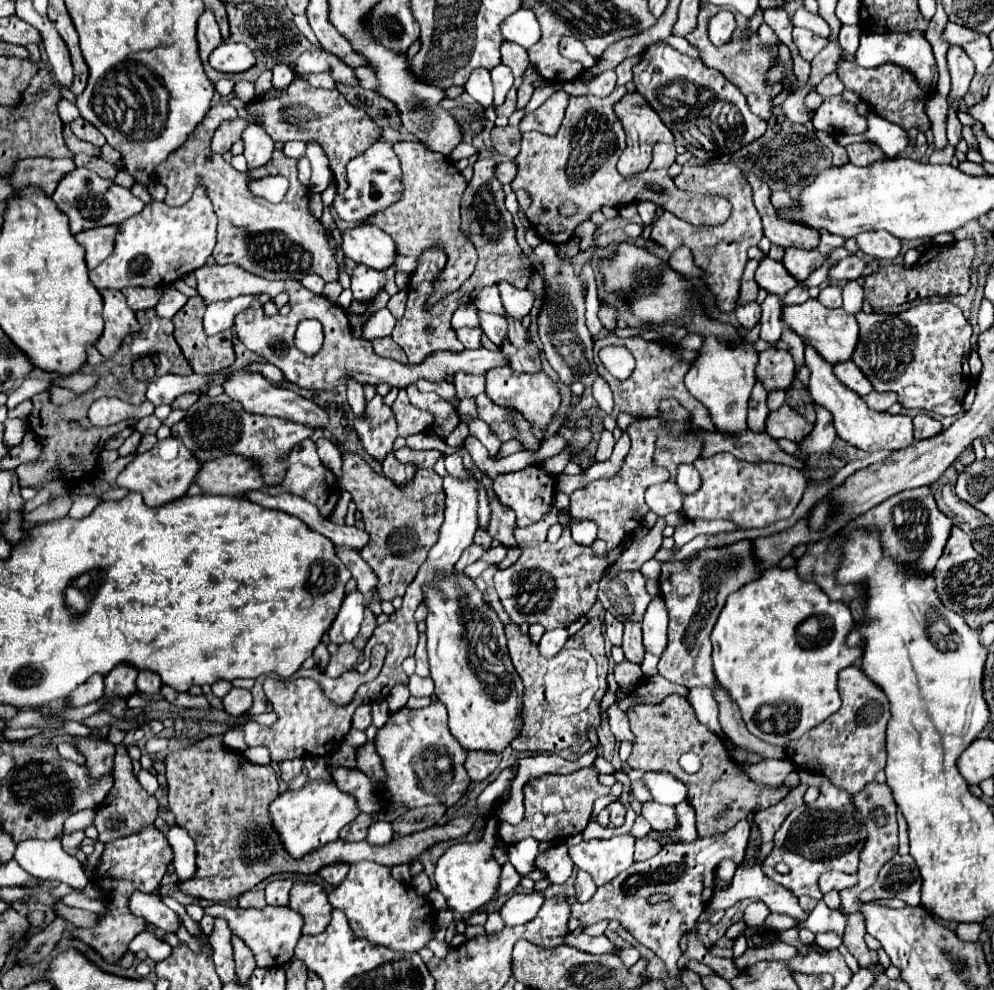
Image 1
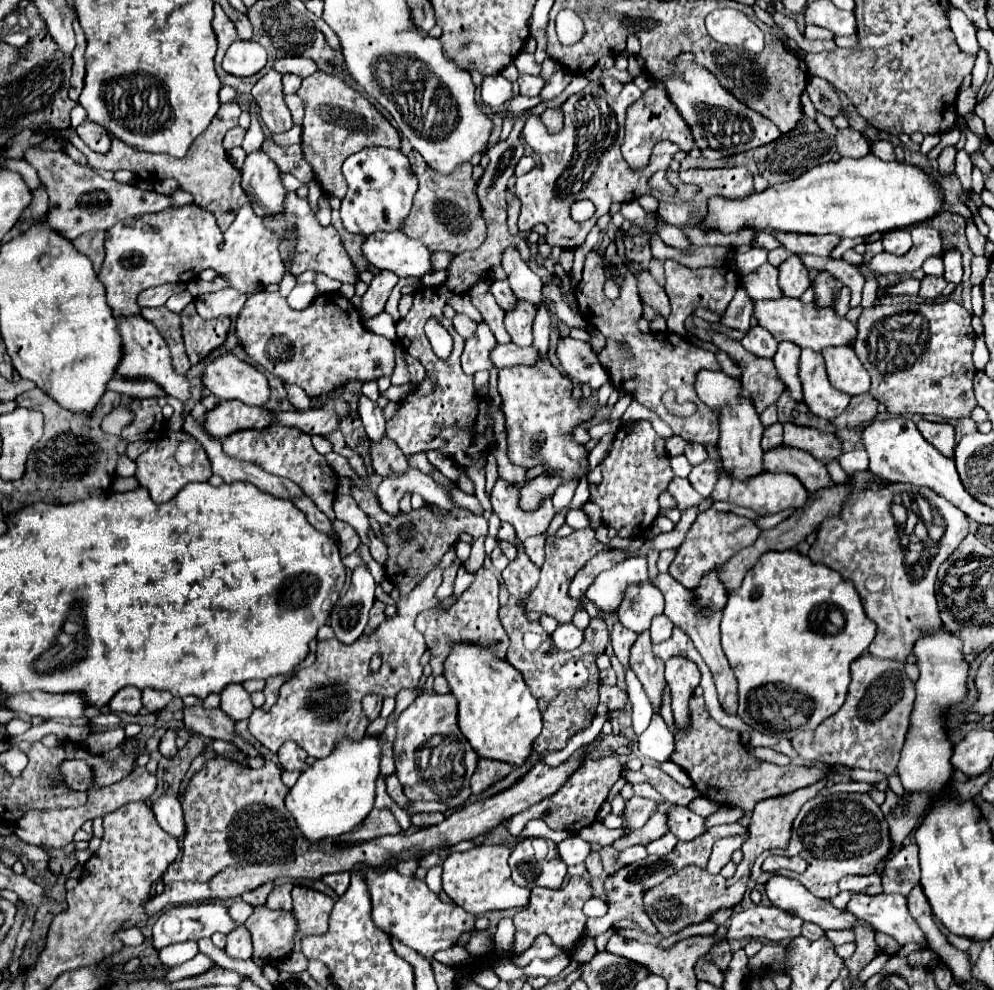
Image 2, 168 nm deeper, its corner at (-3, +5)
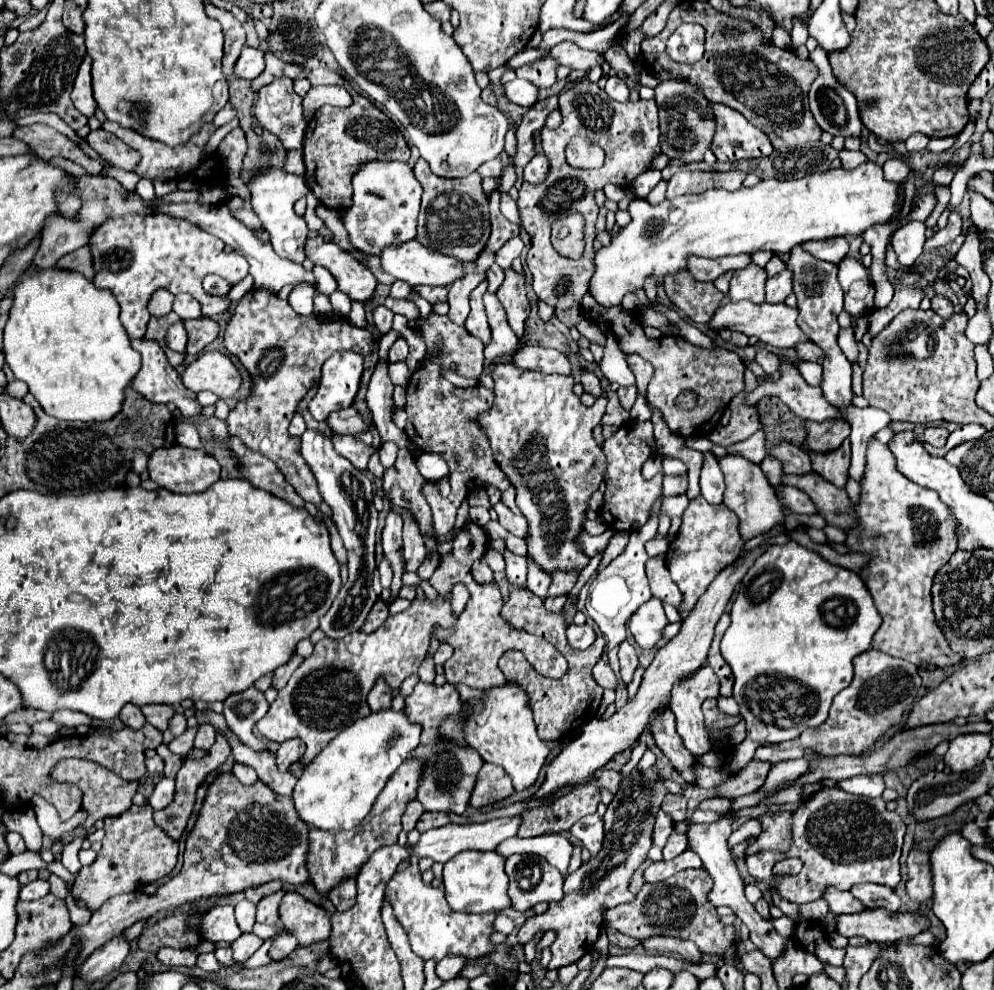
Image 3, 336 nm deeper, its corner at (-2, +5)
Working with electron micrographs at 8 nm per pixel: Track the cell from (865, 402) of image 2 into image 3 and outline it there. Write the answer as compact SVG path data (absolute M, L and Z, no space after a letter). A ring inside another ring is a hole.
M805 421L805 431L807 439L801 443L801 447L807 451L827 453L839 447L843 439L849 437L851 427L847 421L825 421L825 423Z

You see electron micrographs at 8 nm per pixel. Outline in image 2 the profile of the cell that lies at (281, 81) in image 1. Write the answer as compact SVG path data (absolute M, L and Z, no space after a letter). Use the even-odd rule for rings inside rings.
M282 75L282 87L284 87L284 95L288 93L296 93L298 87L300 87L300 77L296 75Z

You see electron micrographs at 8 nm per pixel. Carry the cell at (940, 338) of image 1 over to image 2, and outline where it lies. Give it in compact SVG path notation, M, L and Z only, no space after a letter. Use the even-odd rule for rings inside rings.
M952 299L944 303L912 303L906 311L898 311L894 315L888 315L886 305L872 305L864 309L858 319L858 337L852 347L866 367L868 375L872 377L870 393L880 399L880 403L884 403L890 413L922 413L946 419L960 419L968 417L970 411L976 407L976 399L972 393L972 379L976 373L976 367L972 363L974 329L970 325L970 313Z

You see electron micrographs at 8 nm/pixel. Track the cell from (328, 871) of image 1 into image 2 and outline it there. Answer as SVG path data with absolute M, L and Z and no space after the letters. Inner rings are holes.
M342 871L342 873L324 875L322 881L324 881L326 885L330 885L338 895L342 895L342 893L348 889L348 885L350 885L350 873L348 873L348 871Z

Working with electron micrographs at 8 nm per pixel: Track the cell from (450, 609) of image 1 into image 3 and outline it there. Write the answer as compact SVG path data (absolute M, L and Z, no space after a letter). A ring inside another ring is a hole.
M507 683L503 687L489 689L483 693L483 699L471 701L471 715L467 715L465 737L469 745L483 757L483 761L495 763L507 771L517 791L529 789L537 781L547 755L555 747L559 747L559 741L547 743L537 737L533 711L527 705L527 693L523 693L517 685Z

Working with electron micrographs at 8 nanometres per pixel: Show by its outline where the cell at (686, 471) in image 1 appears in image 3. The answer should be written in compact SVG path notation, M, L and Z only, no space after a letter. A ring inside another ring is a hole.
M705 453L705 465L701 471L701 495L713 503L719 505L723 501L723 491L725 491L725 483L723 483L723 473L719 469L719 461L713 453Z

